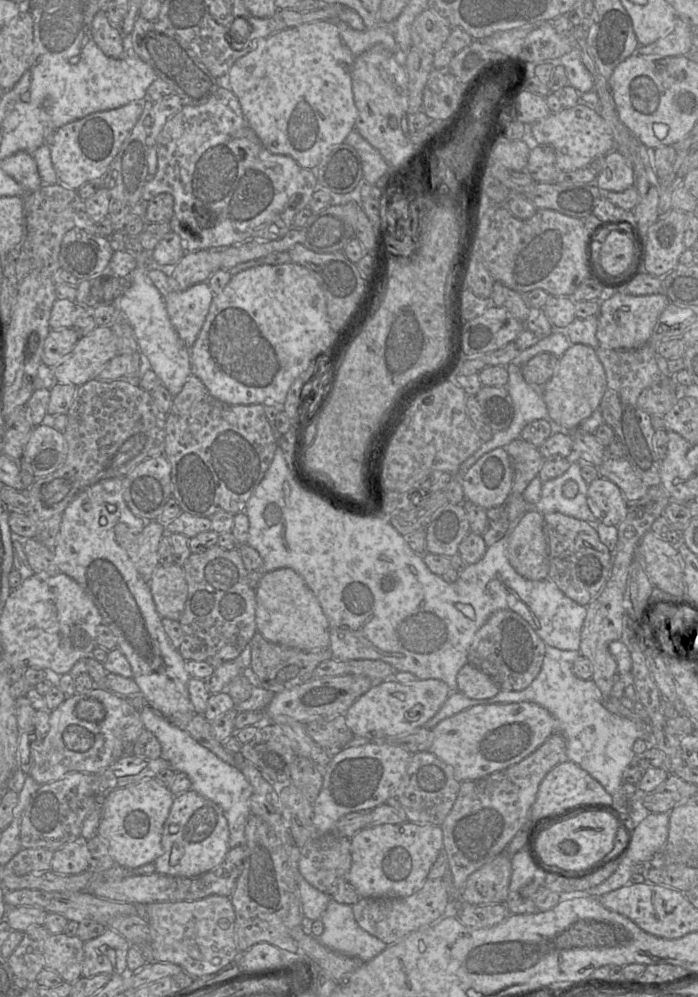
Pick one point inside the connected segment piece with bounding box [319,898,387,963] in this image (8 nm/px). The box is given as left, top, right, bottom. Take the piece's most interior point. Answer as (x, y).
(341, 933)

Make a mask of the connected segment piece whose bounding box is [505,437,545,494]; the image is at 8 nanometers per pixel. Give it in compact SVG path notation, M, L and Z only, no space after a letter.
M521 437L512 440L505 447L512 468L511 494L522 494L530 481L538 476L545 460L538 448Z

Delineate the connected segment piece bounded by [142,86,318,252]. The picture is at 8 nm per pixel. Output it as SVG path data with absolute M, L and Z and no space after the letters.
M221 86L205 104L199 106L185 105L166 121L157 137L157 161L157 172L146 182L142 192L142 200L150 201L161 193L168 193L173 196L174 212L169 225L171 231L178 234L183 241L186 252L217 249L218 247L241 244L248 240L275 241L280 239L292 229L294 216L308 206L313 193L318 189L318 181L312 170L301 167L290 156L273 154L262 145L245 119L238 98L230 88Z

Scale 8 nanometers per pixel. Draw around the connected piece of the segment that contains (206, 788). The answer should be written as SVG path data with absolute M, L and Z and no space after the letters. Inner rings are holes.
M145 706L140 711L140 718L144 725L144 729L152 732L158 739L161 746L160 758L165 759L171 765L171 769L176 772L185 773L191 781L191 789L205 798L213 801L219 805L224 813L228 822L229 828L229 848L234 848L239 845L245 844L245 827L250 813L250 796L251 785L243 775L243 773L236 767L231 766L214 753L200 745L190 734L172 725L166 717L152 709L150 706Z

